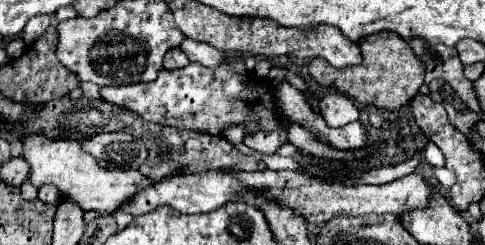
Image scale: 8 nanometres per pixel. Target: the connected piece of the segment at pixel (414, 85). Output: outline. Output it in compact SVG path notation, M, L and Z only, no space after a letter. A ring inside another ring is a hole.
M377 32L373 36L367 36L365 40L359 40L359 50L363 56L363 62L359 66L347 66L347 68L333 68L325 58L313 58L309 64L311 78L329 88L337 88L341 94L355 98L359 104L377 106L377 108L399 108L415 98L423 84L425 68L413 56L407 42L397 36L395 32Z

